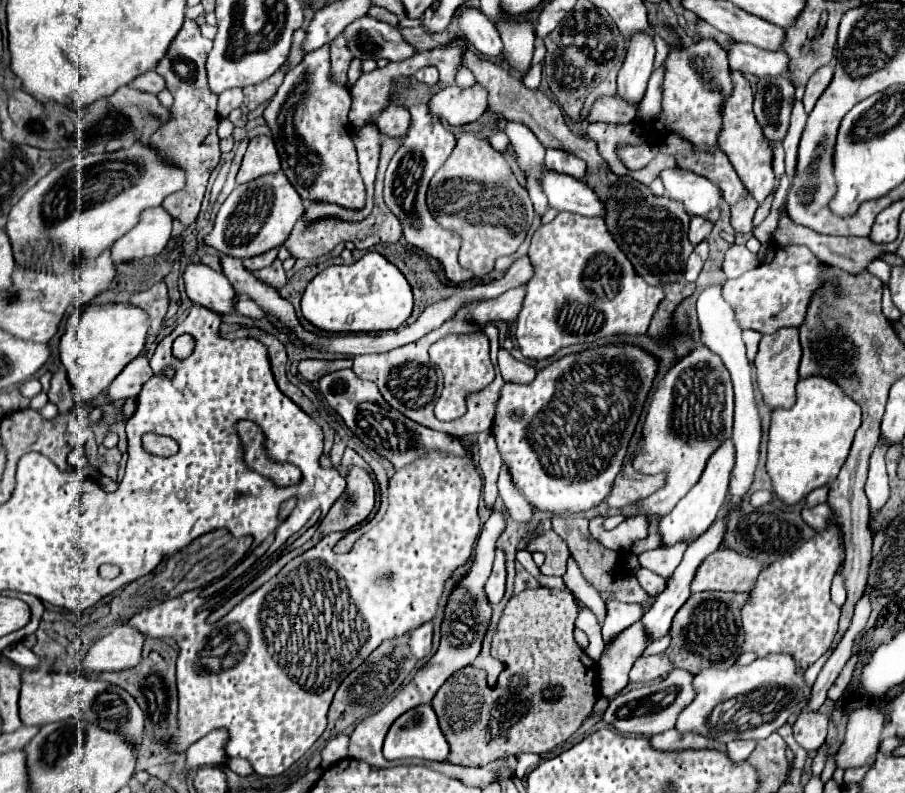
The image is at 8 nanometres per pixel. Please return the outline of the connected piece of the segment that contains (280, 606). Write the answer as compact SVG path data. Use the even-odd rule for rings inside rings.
M428 452L426 456L418 458L416 462L396 470L396 474L390 478L390 490L388 490L390 492L390 506L388 506L388 512L386 512L384 520L378 522L372 530L368 530L368 534L362 536L356 542L352 552L348 552L348 554L334 554L334 550L332 550L334 544L343 537L343 532L332 532L324 536L318 544L309 549L308 552L304 552L302 556L298 556L292 562L288 562L286 568L282 568L278 576L274 576L262 588L258 588L256 592L246 596L240 604L236 604L224 618L220 618L214 624L206 622L212 610L204 608L203 605L205 605L207 599L200 596L200 589L187 591L172 599L168 598L161 604L146 609L144 612L134 614L132 616L132 626L136 630L140 630L145 637L164 638L164 636L170 636L170 638L176 640L176 644L180 648L178 660L176 660L178 702L180 702L178 704L178 730L168 738L168 742L164 742L168 752L178 752L178 754L186 752L194 742L204 738L208 732L224 726L228 730L228 742L225 746L228 758L244 758L248 760L254 772L260 776L276 776L287 770L298 760L298 756L306 754L306 750L326 730L326 714L328 714L330 702L332 702L334 692L338 690L340 682L352 670L356 670L356 666L360 666L364 662L364 658L368 658L368 654L376 646L380 646L380 642L396 638L400 634L406 634L412 628L416 628L416 626L420 626L420 624L424 624L424 622L434 618L436 608L438 608L438 600L440 600L440 596L444 592L444 584L472 556L472 548L474 548L476 536L480 532L478 508L482 489L483 479L480 478L480 474L476 470L476 464L470 460L470 456L454 456L454 454L448 454L448 452Z

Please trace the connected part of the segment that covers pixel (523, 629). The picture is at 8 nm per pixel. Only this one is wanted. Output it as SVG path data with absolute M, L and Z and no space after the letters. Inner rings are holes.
M546 587L526 589L510 598L500 622L494 630L490 656L504 662L504 670L498 676L494 688L486 684L486 672L464 666L452 674L432 700L432 708L438 716L440 728L450 744L450 760L458 766L486 766L496 758L514 756L518 752L550 752L558 744L566 742L590 716L598 700L598 670L574 640L574 628L578 618L578 606L572 595Z

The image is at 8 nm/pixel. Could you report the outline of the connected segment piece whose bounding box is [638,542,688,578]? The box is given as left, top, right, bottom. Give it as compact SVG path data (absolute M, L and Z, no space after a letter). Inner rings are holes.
M676 542L674 546L648 550L648 552L638 554L638 562L642 568L648 568L664 578L670 578L672 570L676 570L676 566L680 564L686 546L688 546L688 542Z

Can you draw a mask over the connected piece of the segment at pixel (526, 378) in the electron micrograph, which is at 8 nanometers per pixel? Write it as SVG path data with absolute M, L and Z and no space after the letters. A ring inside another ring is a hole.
M500 348L498 352L498 368L500 374L504 378L504 382L514 382L514 384L530 384L536 376L534 366L518 362L510 356L510 352L506 352L504 348Z

